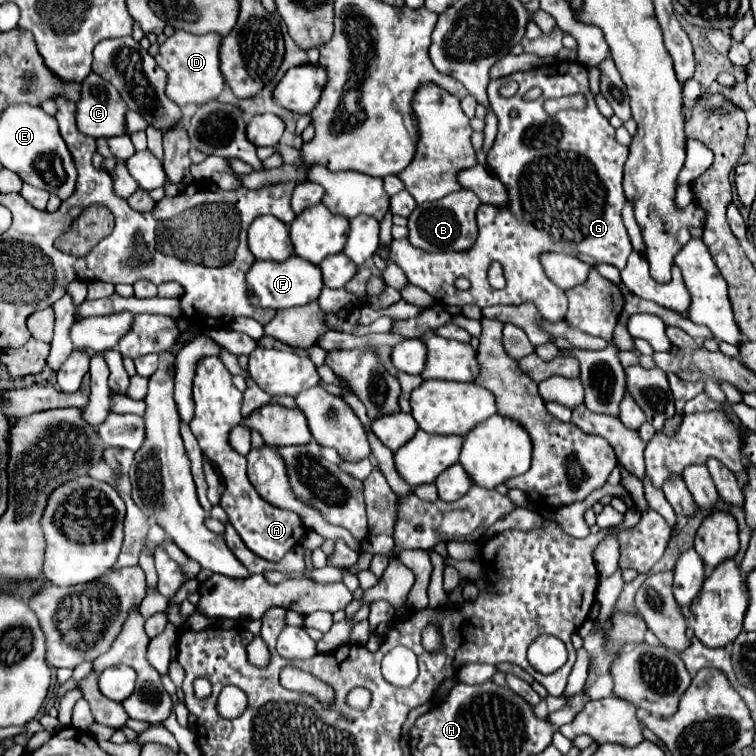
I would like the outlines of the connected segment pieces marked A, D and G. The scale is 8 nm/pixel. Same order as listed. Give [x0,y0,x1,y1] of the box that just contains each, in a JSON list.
[[190,357,306,561],[154,31,224,107],[390,61,632,323]]

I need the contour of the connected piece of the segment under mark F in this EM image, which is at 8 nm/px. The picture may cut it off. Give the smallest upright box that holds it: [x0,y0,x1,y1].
[246,255,322,309]

